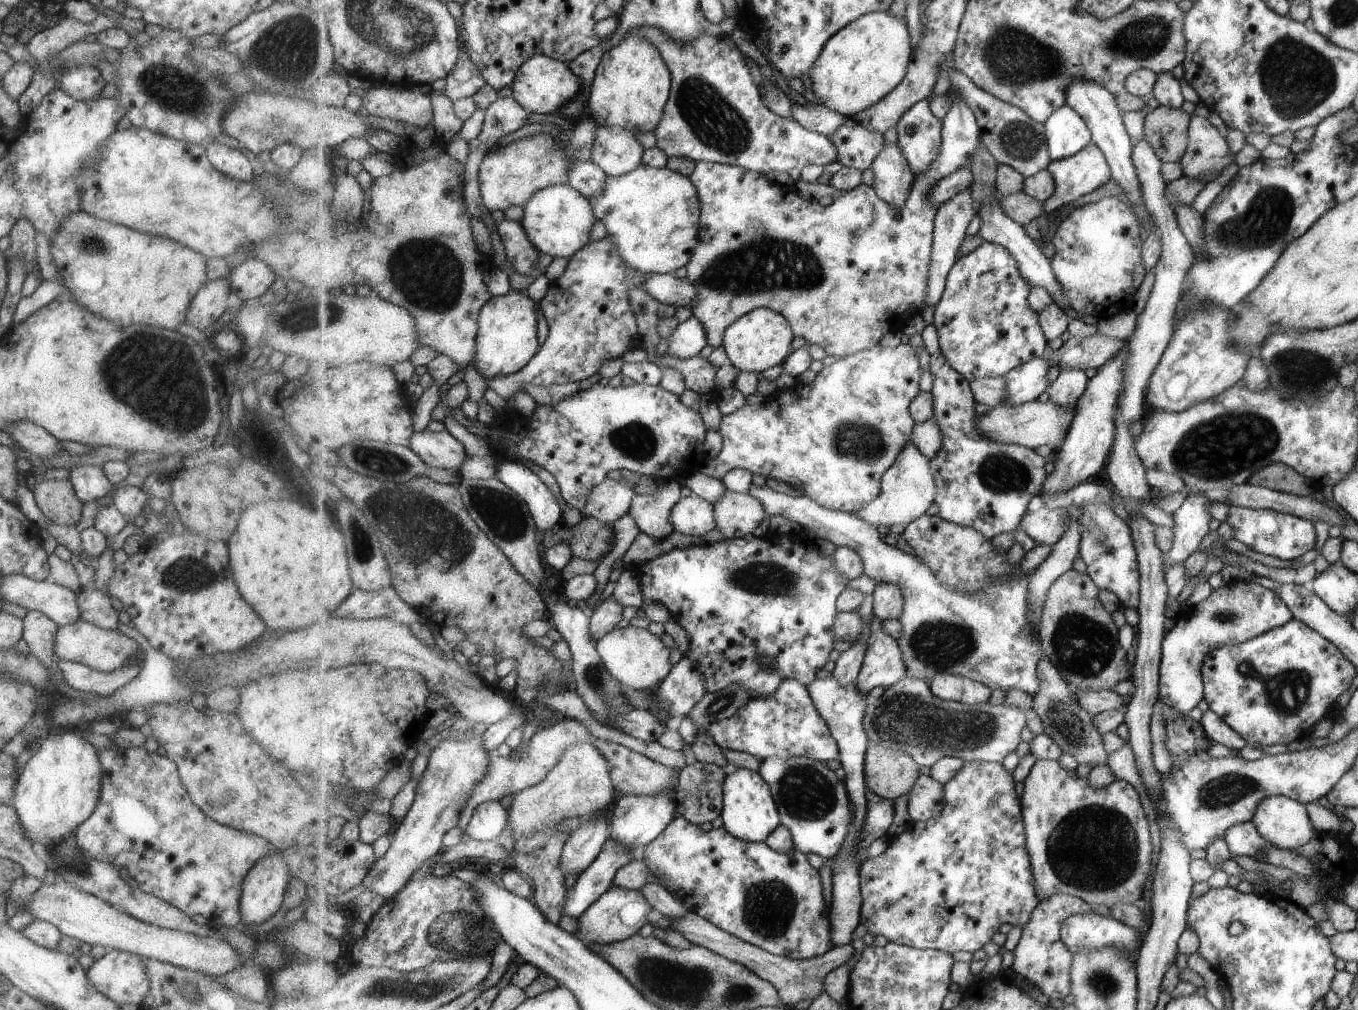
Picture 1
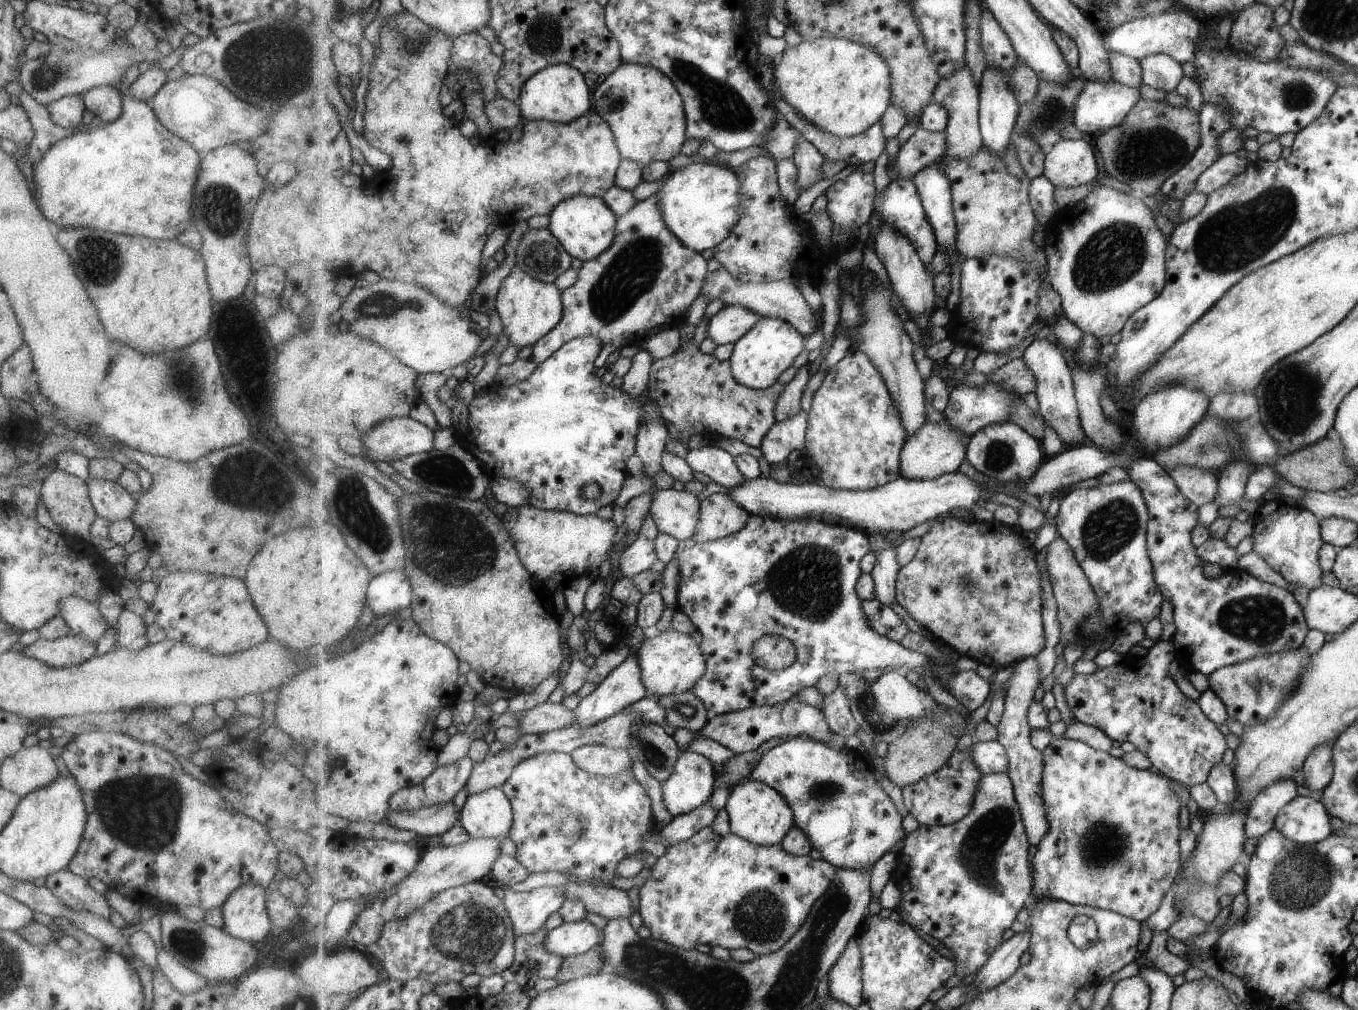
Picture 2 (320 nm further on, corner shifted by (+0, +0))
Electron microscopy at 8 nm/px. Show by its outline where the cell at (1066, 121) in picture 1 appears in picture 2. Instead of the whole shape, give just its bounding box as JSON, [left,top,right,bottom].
[1074,81,1140,140]

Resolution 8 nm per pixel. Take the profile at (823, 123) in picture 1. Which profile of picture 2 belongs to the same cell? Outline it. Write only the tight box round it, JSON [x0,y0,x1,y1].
[794,134,827,191]

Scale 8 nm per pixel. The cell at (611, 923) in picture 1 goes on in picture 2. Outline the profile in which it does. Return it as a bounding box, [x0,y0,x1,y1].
[544,920,604,958]

